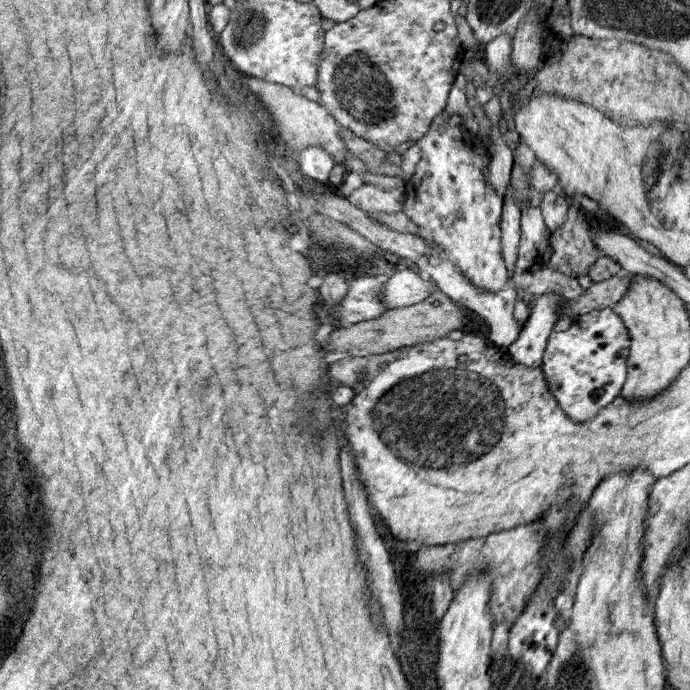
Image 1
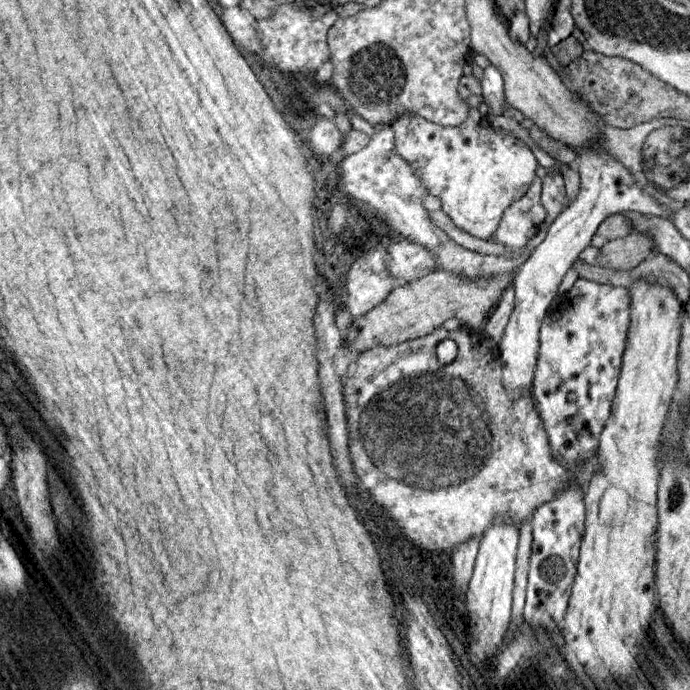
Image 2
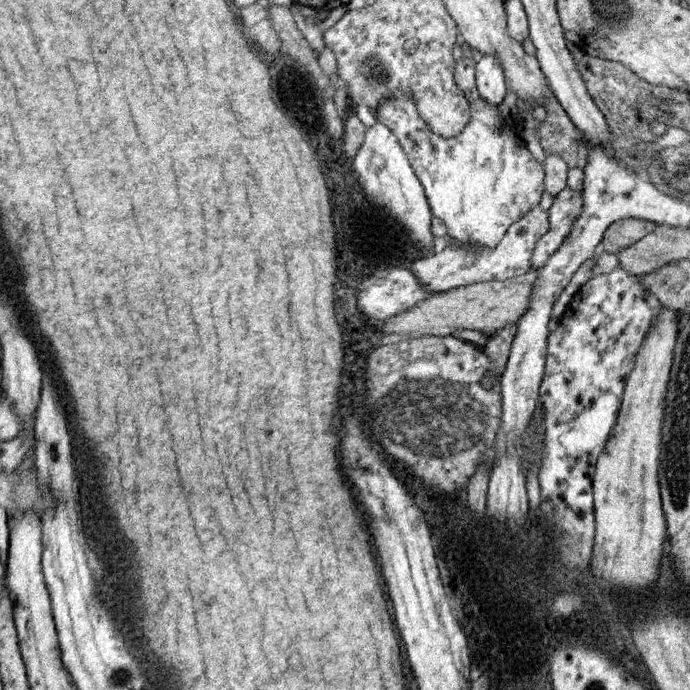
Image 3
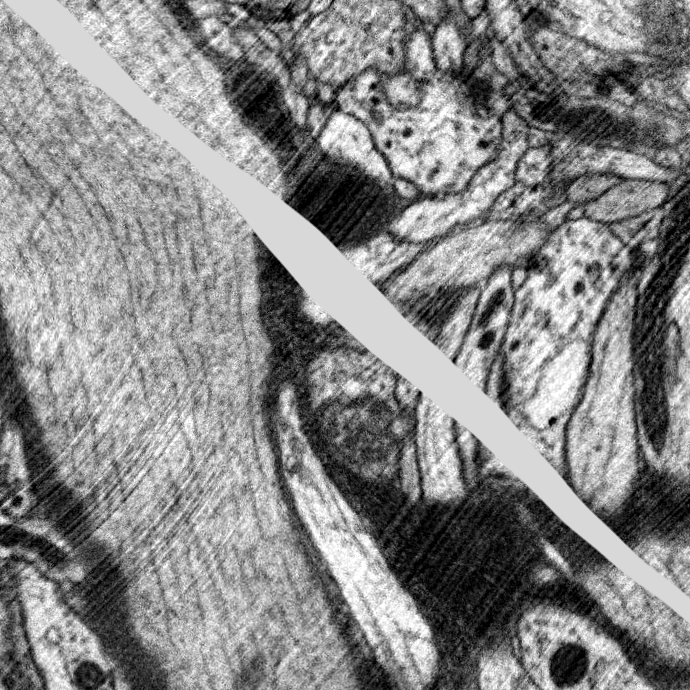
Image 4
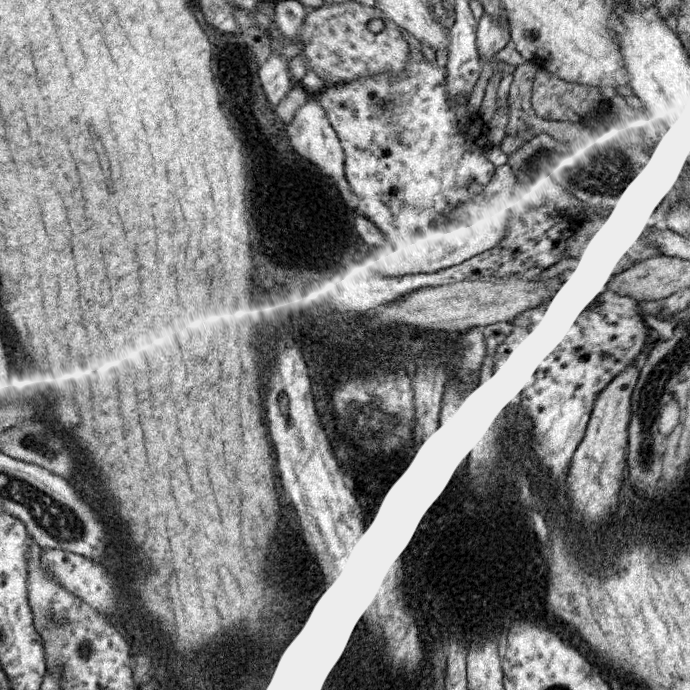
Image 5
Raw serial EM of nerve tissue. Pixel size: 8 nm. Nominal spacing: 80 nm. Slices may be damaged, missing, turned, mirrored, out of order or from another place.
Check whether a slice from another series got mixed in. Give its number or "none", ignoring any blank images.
none

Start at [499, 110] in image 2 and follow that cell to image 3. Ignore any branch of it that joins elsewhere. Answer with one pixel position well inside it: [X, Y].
[491, 80]

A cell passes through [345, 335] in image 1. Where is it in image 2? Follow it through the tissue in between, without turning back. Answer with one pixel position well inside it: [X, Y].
[410, 310]

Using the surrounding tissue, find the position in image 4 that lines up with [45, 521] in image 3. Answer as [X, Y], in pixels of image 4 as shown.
[9, 550]

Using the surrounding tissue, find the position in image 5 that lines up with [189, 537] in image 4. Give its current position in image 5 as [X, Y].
[183, 519]

